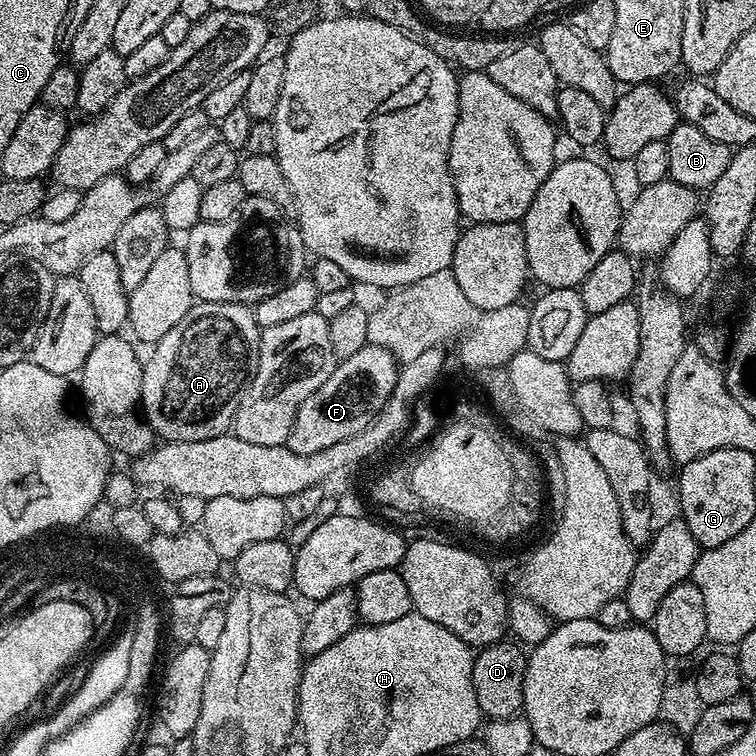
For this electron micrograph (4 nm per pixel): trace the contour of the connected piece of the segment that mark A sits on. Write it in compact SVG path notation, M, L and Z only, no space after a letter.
M196 302L186 318L182 318L182 322L178 322L178 326L174 326L166 338L155 344L151 349L152 357L145 359L142 364L144 376L138 385L138 396L148 427L161 441L212 440L231 429L232 419L240 405L240 395L256 373L261 331L260 325L256 323L255 311L249 305Z

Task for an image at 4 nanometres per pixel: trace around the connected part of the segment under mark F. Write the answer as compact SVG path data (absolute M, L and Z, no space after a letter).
M368 343L358 350L358 354L340 360L334 374L330 374L330 378L326 378L326 382L322 382L306 402L302 402L286 447L294 450L294 454L318 454L318 450L326 450L326 446L334 446L334 442L358 434L358 430L365 428L390 398L397 371L397 360L377 344Z

